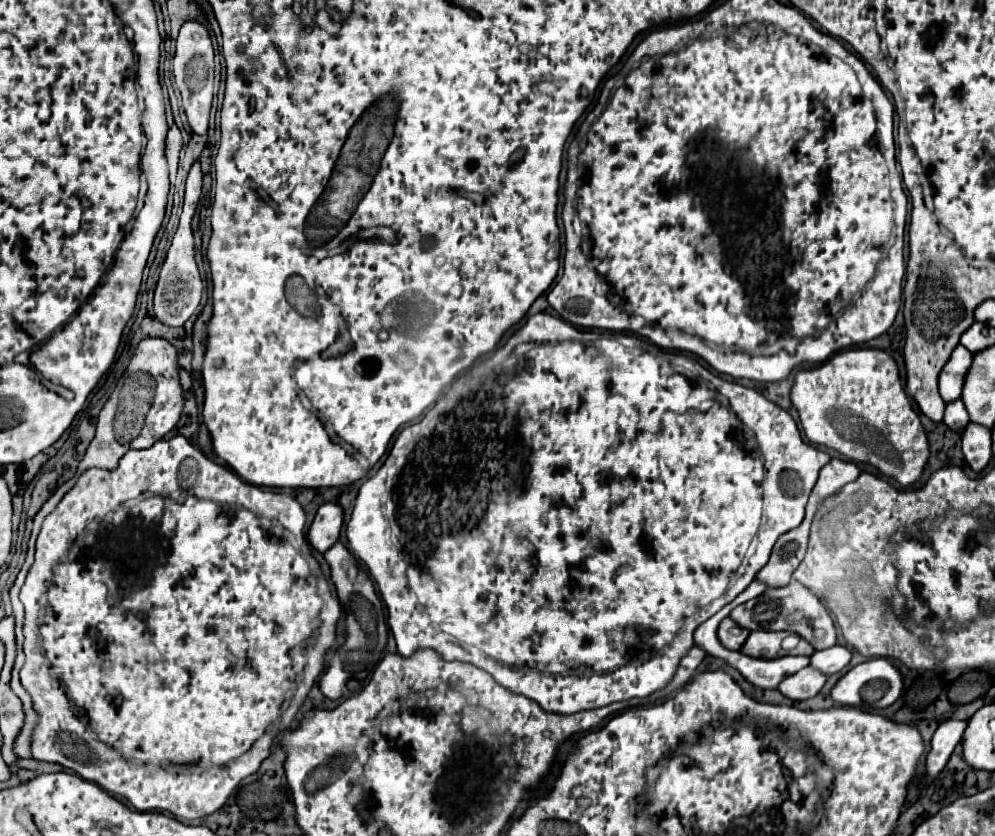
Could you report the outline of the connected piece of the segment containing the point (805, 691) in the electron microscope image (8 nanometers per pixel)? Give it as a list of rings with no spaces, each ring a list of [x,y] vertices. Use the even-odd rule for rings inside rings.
[[[806,666],[802,670],[798,670],[796,674],[788,676],[786,680],[782,680],[782,684],[778,686],[778,690],[788,696],[790,700],[808,700],[812,696],[816,696],[822,686],[826,684],[826,674],[812,668],[812,666]]]

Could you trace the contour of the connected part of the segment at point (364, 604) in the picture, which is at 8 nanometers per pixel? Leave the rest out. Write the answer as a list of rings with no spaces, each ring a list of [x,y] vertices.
[[[336,542],[330,550],[326,550],[324,558],[330,564],[332,580],[334,580],[336,590],[338,590],[338,598],[344,604],[346,642],[342,646],[342,652],[334,652],[330,666],[322,674],[320,690],[326,698],[338,700],[338,698],[342,698],[342,686],[346,688],[348,680],[364,682],[372,676],[374,668],[384,658],[384,650],[386,650],[386,644],[388,644],[388,626],[386,626],[382,602],[380,602],[380,598],[374,590],[374,584],[370,582],[370,576],[364,570],[358,570],[360,566],[358,566],[356,558],[352,556],[352,552],[344,544]]]

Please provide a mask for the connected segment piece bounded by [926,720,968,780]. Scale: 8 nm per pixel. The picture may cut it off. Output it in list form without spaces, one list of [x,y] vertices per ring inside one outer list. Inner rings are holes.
[[[946,720],[938,726],[930,744],[930,752],[926,756],[928,780],[936,778],[936,774],[946,766],[956,744],[962,740],[966,726],[968,726],[968,720]]]

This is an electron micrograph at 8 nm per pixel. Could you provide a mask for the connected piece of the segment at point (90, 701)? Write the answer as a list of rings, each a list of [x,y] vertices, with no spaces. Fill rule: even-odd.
[[[178,434],[178,436],[174,436],[174,438],[170,438],[170,440],[158,440],[158,442],[156,442],[156,444],[154,444],[154,446],[150,446],[150,448],[146,448],[146,450],[130,450],[130,452],[126,452],[126,456],[122,456],[122,460],[120,460],[120,466],[118,466],[118,468],[114,468],[114,470],[102,470],[102,468],[90,468],[90,470],[84,470],[84,472],[82,472],[82,474],[80,474],[80,478],[78,478],[78,482],[76,482],[76,484],[74,484],[74,486],[72,486],[72,488],[70,488],[70,490],[68,490],[68,492],[66,492],[66,496],[64,496],[64,498],[62,498],[62,500],[60,500],[60,504],[58,504],[58,506],[56,506],[56,508],[54,508],[54,510],[52,510],[52,512],[50,512],[50,514],[48,514],[48,516],[46,516],[46,518],[44,518],[44,522],[42,522],[42,530],[40,530],[40,536],[38,536],[38,542],[36,542],[36,560],[34,560],[34,564],[32,564],[32,568],[30,568],[30,572],[28,572],[28,576],[26,576],[26,582],[24,582],[24,586],[22,586],[22,590],[20,590],[20,600],[22,600],[22,604],[24,604],[24,608],[26,608],[26,620],[24,620],[24,654],[26,654],[26,662],[24,662],[24,666],[22,666],[22,672],[20,672],[20,682],[22,682],[22,686],[24,686],[24,690],[26,690],[26,692],[28,692],[28,694],[30,694],[30,696],[32,696],[32,702],[34,702],[34,710],[36,710],[36,712],[38,712],[38,716],[40,716],[40,718],[38,718],[38,722],[36,722],[36,726],[34,726],[34,730],[32,730],[32,740],[30,740],[30,748],[32,748],[32,758],[36,758],[36,760],[44,760],[44,762],[54,762],[54,764],[60,764],[60,766],[64,766],[64,768],[70,768],[70,770],[74,770],[74,772],[76,772],[76,774],[78,774],[78,776],[82,776],[82,778],[84,778],[84,780],[90,780],[90,782],[96,782],[96,784],[98,784],[98,786],[100,786],[100,788],[104,788],[104,790],[106,790],[106,792],[110,792],[110,794],[114,794],[114,796],[122,796],[122,798],[126,798],[126,800],[128,800],[128,802],[130,802],[130,804],[132,804],[132,806],[134,806],[134,808],[136,808],[136,810],[140,810],[140,812],[170,812],[170,814],[174,814],[174,816],[176,816],[176,818],[186,818],[186,820],[196,820],[196,818],[202,818],[202,816],[208,816],[208,814],[212,814],[212,812],[216,812],[216,810],[220,810],[220,808],[222,808],[222,806],[224,806],[224,802],[226,802],[226,800],[228,800],[228,796],[230,796],[230,794],[232,794],[232,790],[234,790],[234,788],[236,788],[236,786],[238,786],[238,782],[240,782],[240,780],[242,780],[242,778],[244,778],[244,776],[248,776],[248,774],[254,774],[254,772],[256,772],[256,770],[258,770],[258,768],[260,768],[260,764],[262,764],[262,762],[264,762],[264,760],[266,760],[266,758],[268,758],[268,756],[270,756],[270,748],[272,748],[272,742],[274,742],[274,740],[276,740],[276,736],[278,736],[278,734],[280,734],[280,732],[284,732],[284,730],[288,730],[288,728],[290,728],[290,726],[292,726],[292,722],[294,722],[294,720],[298,720],[298,710],[300,710],[300,706],[302,706],[302,702],[304,702],[304,700],[306,700],[306,696],[308,696],[308,692],[310,692],[310,688],[312,688],[312,686],[314,686],[314,682],[318,682],[318,678],[320,678],[320,674],[322,674],[322,672],[324,672],[324,669],[325,669],[325,666],[326,666],[326,665],[324,665],[324,664],[325,664],[325,660],[324,660],[324,654],[326,654],[326,652],[327,652],[327,650],[328,650],[328,649],[329,649],[329,648],[331,648],[331,646],[332,646],[332,645],[333,645],[333,643],[334,643],[334,641],[335,641],[335,638],[336,638],[336,627],[337,627],[337,623],[338,623],[338,621],[339,621],[339,620],[340,620],[340,616],[342,616],[342,606],[341,606],[341,604],[340,604],[340,602],[339,602],[339,600],[338,600],[338,598],[336,598],[336,600],[328,600],[328,594],[330,594],[330,586],[328,586],[328,582],[324,582],[324,578],[322,578],[322,577],[323,577],[323,573],[322,573],[322,571],[321,571],[321,568],[320,568],[320,565],[319,565],[319,563],[318,563],[318,562],[317,562],[317,560],[316,560],[316,559],[315,559],[315,558],[314,558],[314,557],[313,557],[313,556],[312,556],[312,555],[310,555],[310,546],[308,546],[308,544],[306,544],[306,540],[302,540],[302,544],[300,544],[300,550],[302,550],[302,552],[304,552],[304,554],[306,554],[306,557],[308,557],[308,558],[311,558],[311,560],[307,560],[307,561],[308,561],[308,562],[306,562],[306,558],[304,558],[304,556],[302,556],[302,554],[300,554],[300,550],[298,550],[298,548],[294,548],[294,546],[292,546],[292,544],[290,544],[290,542],[288,542],[288,540],[286,540],[286,530],[284,530],[284,528],[282,528],[282,526],[280,526],[280,524],[278,524],[278,522],[274,522],[274,520],[278,520],[278,522],[280,522],[280,524],[282,524],[282,526],[284,526],[284,528],[286,528],[286,530],[290,530],[290,532],[292,532],[292,534],[294,534],[294,536],[296,536],[296,538],[300,538],[300,536],[302,536],[302,534],[304,534],[304,526],[306,526],[306,514],[304,514],[304,510],[302,510],[302,506],[300,506],[300,504],[298,504],[298,502],[296,502],[296,500],[294,500],[294,498],[292,498],[292,496],[288,496],[288,494],[280,494],[280,492],[266,492],[266,490],[262,490],[262,488],[258,488],[258,486],[254,486],[254,484],[248,484],[248,482],[244,482],[244,480],[240,480],[240,478],[238,478],[238,476],[236,476],[236,474],[234,474],[234,472],[230,472],[230,470],[228,470],[228,468],[224,468],[224,466],[220,466],[220,464],[216,464],[216,462],[212,462],[212,460],[208,460],[208,458],[206,458],[206,456],[204,456],[204,454],[202,454],[202,452],[200,452],[200,450],[198,450],[198,448],[196,448],[196,446],[192,446],[192,444],[190,444],[190,442],[188,442],[188,440],[186,440],[186,438],[184,438],[184,436],[180,436],[180,434]],[[316,577],[317,577],[317,578],[320,578],[320,582],[322,582],[322,584],[324,584],[324,586],[322,586],[322,596],[324,596],[324,598],[326,598],[326,601],[325,601],[325,604],[324,604],[324,600],[322,600],[322,598],[320,598],[320,594],[318,594],[318,588],[316,588]],[[292,694],[294,694],[294,698],[292,698],[292,704],[290,704],[290,708],[288,708],[288,710],[286,710],[286,712],[284,712],[284,716],[282,716],[282,714],[280,714],[280,712],[282,712],[282,710],[284,710],[284,708],[286,708],[286,706],[288,706],[288,700],[290,700],[290,696],[292,696]]]

